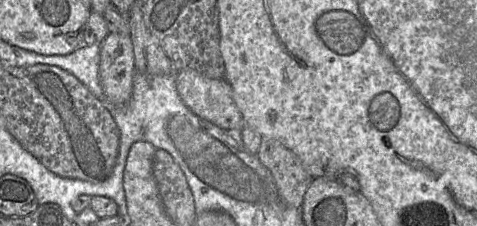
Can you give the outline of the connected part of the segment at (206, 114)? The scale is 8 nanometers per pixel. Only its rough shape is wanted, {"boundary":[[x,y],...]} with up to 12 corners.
{"boundary":[[182,69],[182,102],[222,129],[243,117],[226,80]]}

